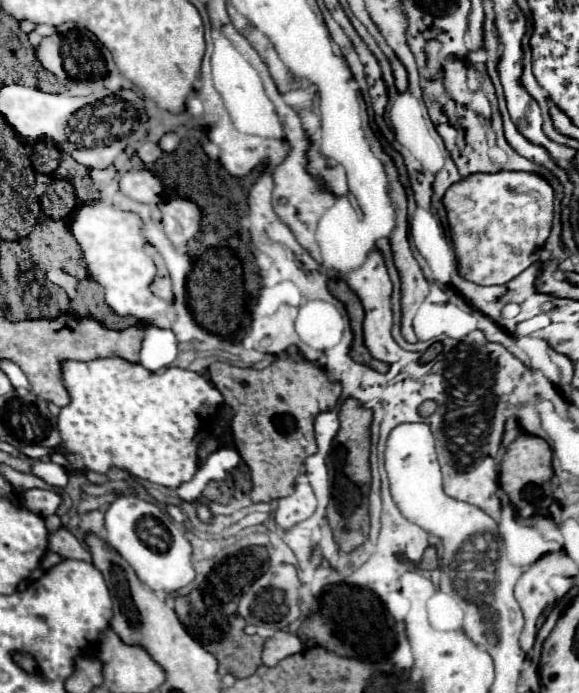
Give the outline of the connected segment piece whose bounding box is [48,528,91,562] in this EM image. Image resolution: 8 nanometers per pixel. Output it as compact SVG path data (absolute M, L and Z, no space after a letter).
M59 528L55 534L51 534L48 540L48 551L62 556L63 558L74 558L81 560L91 560L91 554L81 542L65 528Z

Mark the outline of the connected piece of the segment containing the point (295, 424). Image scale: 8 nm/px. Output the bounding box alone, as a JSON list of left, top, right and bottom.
[209,356,341,502]

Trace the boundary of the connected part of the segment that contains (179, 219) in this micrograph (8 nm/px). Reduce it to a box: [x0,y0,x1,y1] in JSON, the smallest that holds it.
[161,198,201,248]

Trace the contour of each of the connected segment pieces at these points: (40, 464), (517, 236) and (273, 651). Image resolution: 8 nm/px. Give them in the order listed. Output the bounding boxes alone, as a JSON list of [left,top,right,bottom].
[[31,460,67,488],[443,172,553,286],[263,632,303,666]]

